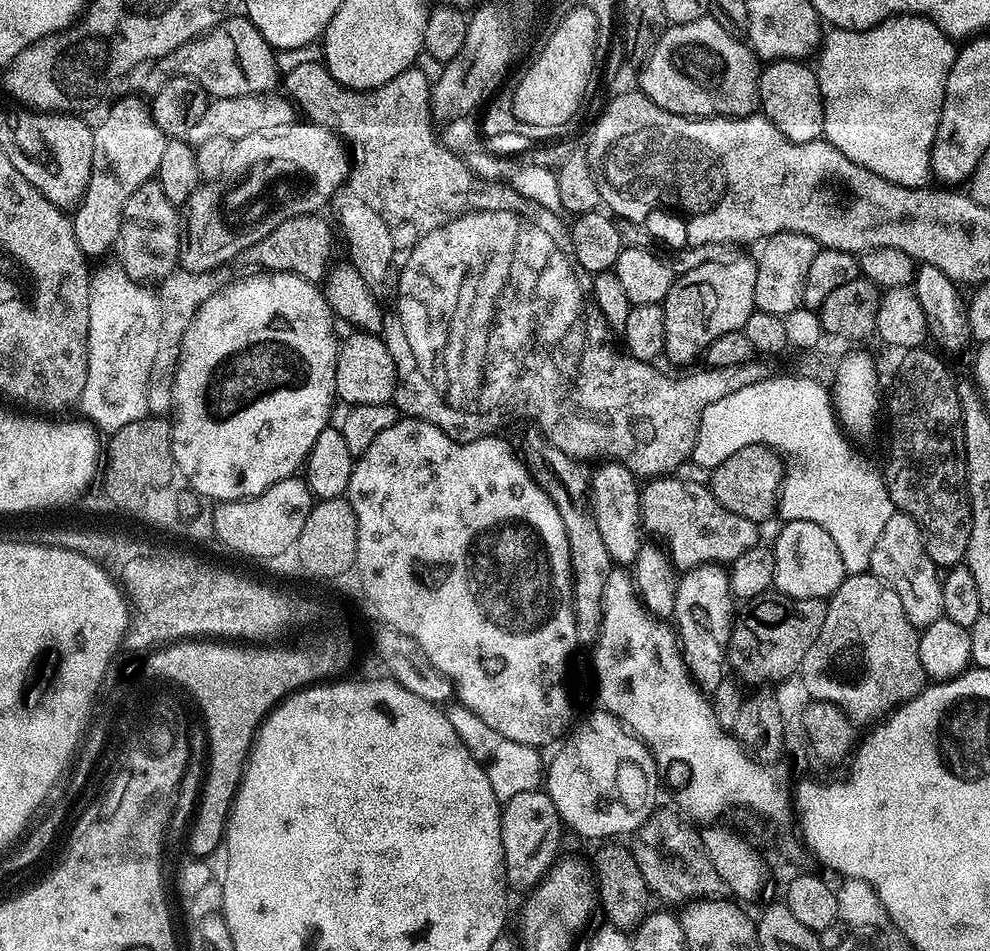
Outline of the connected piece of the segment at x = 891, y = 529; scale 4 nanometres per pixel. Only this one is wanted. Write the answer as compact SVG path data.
M893 510L886 522L882 534L878 534L878 542L874 542L874 550L870 554L870 572L876 576L902 602L902 610L906 610L906 618L918 630L931 626L942 619L942 572L936 563L926 554L926 546L922 534L918 530L918 522L905 512Z

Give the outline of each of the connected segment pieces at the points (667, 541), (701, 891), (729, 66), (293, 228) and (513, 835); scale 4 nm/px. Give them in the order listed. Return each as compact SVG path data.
M669 474L649 479L640 490L640 522L645 533L664 540L663 547L672 564L681 573L701 568L704 564L730 566L746 550L761 543L761 529L750 518L742 518L742 514L734 514L734 510L726 510L718 498L714 498L711 487L695 484L692 480L679 480L679 475Z
M657 810L630 840L638 870L642 870L642 878L646 878L649 893L655 899L657 896L665 900L668 906L688 906L705 898L716 898L726 888L703 848L700 832L692 829L693 825L687 819L684 820L679 820L672 812Z
M707 15L698 22L674 24L663 29L659 42L647 53L639 69L641 72L638 88L650 98L650 102L679 116L750 116L757 111L760 102L762 71L761 65L752 64L752 60L754 61L754 53L751 47L744 40L726 34L726 30L722 30L722 26L718 26L718 22L714 22L711 16Z
M320 214L295 216L282 222L282 226L274 226L274 230L266 234L266 238L254 242L254 246L248 248L246 259L257 264L255 267L260 270L292 272L304 280L320 282L324 275L329 275L333 267L332 228L322 217Z
M526 790L526 794L517 794L514 798L503 801L500 814L500 837L504 851L504 882L513 893L531 893L552 871L560 852L560 828L562 821L554 802L544 790Z

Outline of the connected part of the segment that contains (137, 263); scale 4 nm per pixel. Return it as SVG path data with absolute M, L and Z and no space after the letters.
M155 179L138 186L126 201L114 252L120 255L119 267L137 284L152 286L177 271L182 251L182 216L176 212L179 212L177 205L171 204L166 194L162 194L162 186Z

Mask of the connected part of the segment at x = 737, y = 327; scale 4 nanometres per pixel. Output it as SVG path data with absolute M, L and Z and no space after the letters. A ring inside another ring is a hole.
M741 254L734 262L706 262L689 272L680 272L662 301L666 314L664 356L684 364L703 354L714 338L743 330L746 318L756 307L755 277L756 261L748 254Z

